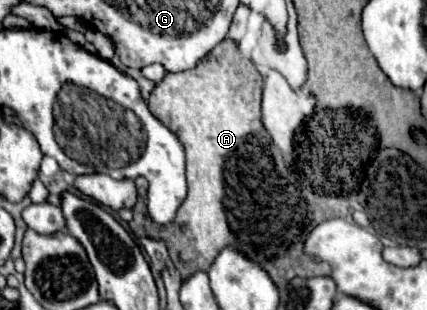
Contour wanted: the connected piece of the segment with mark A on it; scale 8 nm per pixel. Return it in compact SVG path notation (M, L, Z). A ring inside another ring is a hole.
M226 38L216 48L212 48L194 68L166 74L150 94L150 112L184 144L188 196L170 224L144 228L144 178L138 178L138 202L132 208L134 218L130 226L136 236L142 236L144 232L148 238L166 242L170 258L182 278L188 278L188 274L194 274L196 270L208 270L218 252L228 244L256 258L256 262L268 270L278 288L284 288L294 276L330 274L330 266L326 262L304 252L304 242L320 222L338 216L338 196L318 196L316 192L306 194L308 186L304 186L300 180L288 180L290 170L280 156L274 156L270 134L262 124L262 88L264 78L252 60L240 52L234 40Z

